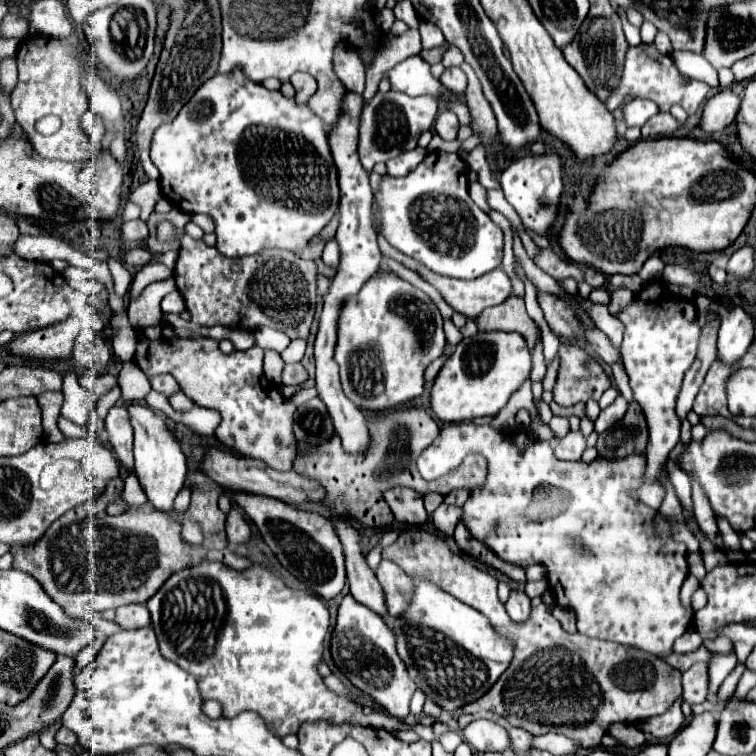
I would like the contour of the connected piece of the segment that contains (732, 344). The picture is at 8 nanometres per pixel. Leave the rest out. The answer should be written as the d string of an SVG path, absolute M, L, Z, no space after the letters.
M696 296L694 304L695 306L697 304L698 313L704 312L707 307L719 312L721 316L721 328L719 328L719 340L717 340L719 358L725 364L737 362L755 338L753 316L745 308L735 308L733 312L729 312L723 303L718 305L706 296Z

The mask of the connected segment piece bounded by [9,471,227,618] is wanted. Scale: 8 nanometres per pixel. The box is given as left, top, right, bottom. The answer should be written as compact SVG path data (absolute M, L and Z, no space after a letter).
M189 471L188 476L197 480L189 510L195 510L191 518L203 528L203 544L187 544L181 538L181 522L171 514L153 508L149 502L143 506L129 506L123 516L107 516L105 498L109 498L109 502L119 500L123 488L123 482L111 480L99 500L89 500L57 518L35 544L9 546L13 568L33 576L65 614L75 618L87 616L87 590L91 590L91 606L99 612L123 604L145 604L163 586L165 578L203 562L209 550L223 550L227 546L225 514L217 508L217 484L201 472Z

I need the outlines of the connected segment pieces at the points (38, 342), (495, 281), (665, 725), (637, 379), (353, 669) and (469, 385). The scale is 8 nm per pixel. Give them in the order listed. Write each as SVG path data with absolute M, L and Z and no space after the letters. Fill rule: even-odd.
M69 316L63 322L35 330L31 334L21 334L11 342L11 352L29 358L69 358L75 336L81 330L81 320Z
M379 236L379 248L381 248L381 252L383 252L385 256L389 256L389 258L401 262L403 266L407 266L409 270L417 272L425 282L429 282L433 288L437 288L437 290L441 292L441 296L449 302L449 306L453 306L457 312L461 312L461 314L467 316L467 318L477 318L477 314L481 314L485 308L491 308L491 306L501 304L501 302L511 294L511 280L507 278L507 274L505 274L501 268L497 268L497 270L493 270L493 272L489 272L489 274L483 274L481 278L457 280L457 278L447 278L447 276L441 276L441 274L433 274L433 272L431 272L427 266L423 266L421 262L417 262L417 260L405 256L405 254L401 254L399 250L395 250L395 248L393 248L385 238L381 238L381 236Z
M681 698L661 716L657 718L645 718L645 722L639 724L641 732L651 734L655 738L665 738L665 736L673 736L677 730L681 730L681 726L685 724L683 712L681 712Z
M661 280L647 282L647 286L635 296L635 302L619 314L619 320L625 324L621 356L627 368L633 398L643 408L649 426L649 442L645 450L649 482L659 480L661 466L679 442L681 422L675 414L675 402L683 384L683 374L693 364L697 354L701 328L695 318L695 306L691 302L673 300ZM641 300L649 304L641 304Z
M345 596L339 612L335 630L331 636L331 656L335 666L343 672L343 676L363 694L377 700L385 710L403 720L409 714L409 700L415 692L415 682L407 674L407 666L401 660L401 656L395 650L395 634L385 624L379 614L369 610L367 606L361 606L353 596Z
M479 332L473 338L463 338L455 352L445 360L431 388L431 410L441 422L469 422L477 416L495 416L509 400L509 396L529 378L531 354L525 340L517 332Z

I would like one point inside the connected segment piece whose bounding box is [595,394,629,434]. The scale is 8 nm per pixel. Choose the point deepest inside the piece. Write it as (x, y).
(614, 413)

